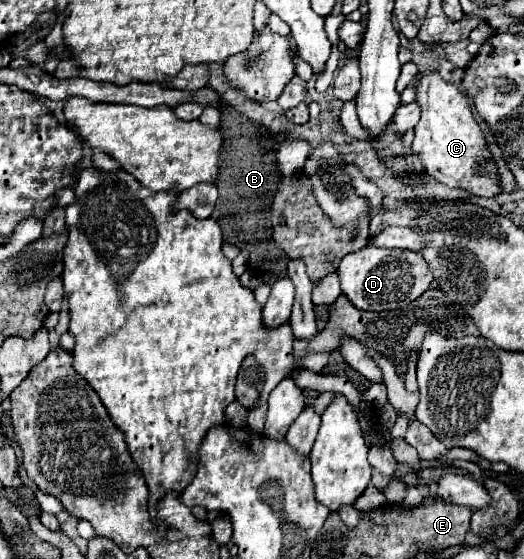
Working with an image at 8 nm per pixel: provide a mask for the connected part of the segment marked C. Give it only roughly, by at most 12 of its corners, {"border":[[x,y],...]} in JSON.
{"border":[[426,72],[412,154],[472,196],[500,174],[458,86]]}

